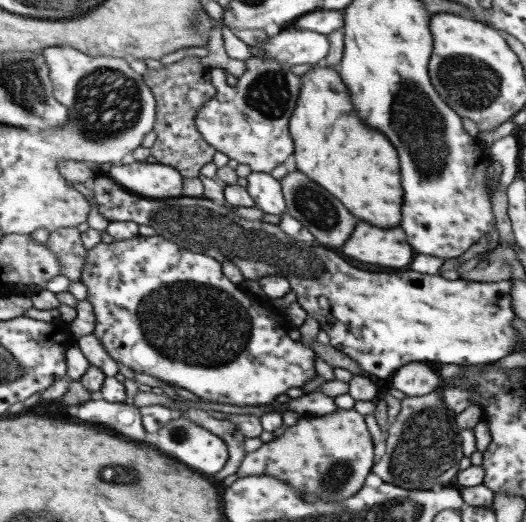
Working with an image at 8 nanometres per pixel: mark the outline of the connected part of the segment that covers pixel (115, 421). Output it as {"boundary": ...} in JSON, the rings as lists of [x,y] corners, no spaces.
{"boundary":[[[94,396],[93,399],[77,405],[75,417],[87,423],[105,425],[123,435],[125,439],[137,443],[145,443],[145,435],[148,435],[143,430],[139,409],[134,404],[109,403],[99,396]]]}

